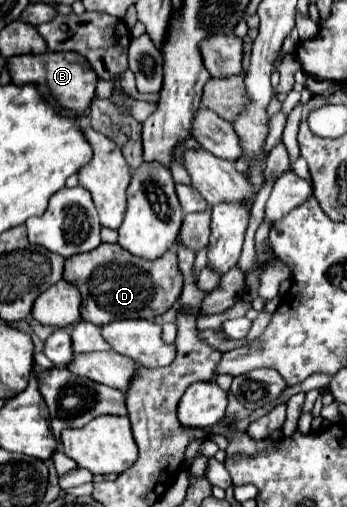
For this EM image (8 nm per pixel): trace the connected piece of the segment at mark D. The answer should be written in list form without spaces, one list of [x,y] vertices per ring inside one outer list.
[[[101,243],[85,255],[73,255],[73,259],[67,259],[63,277],[81,291],[81,319],[95,325],[105,325],[117,319],[155,319],[171,309],[179,299],[183,285],[173,249],[161,259],[149,261],[137,259],[137,255],[129,255],[121,245],[109,243]]]

